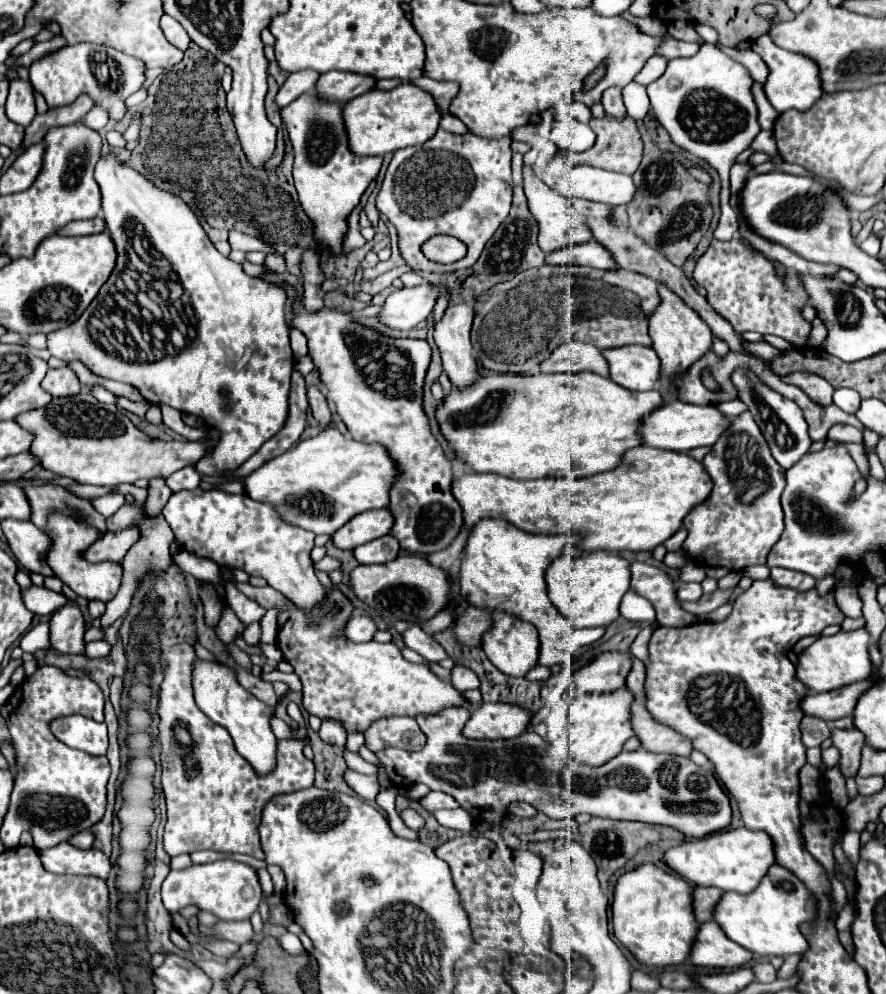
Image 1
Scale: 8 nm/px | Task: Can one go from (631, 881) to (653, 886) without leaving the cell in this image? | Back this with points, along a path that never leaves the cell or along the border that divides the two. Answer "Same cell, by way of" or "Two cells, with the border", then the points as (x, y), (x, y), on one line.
Same cell, by way of (642, 884)

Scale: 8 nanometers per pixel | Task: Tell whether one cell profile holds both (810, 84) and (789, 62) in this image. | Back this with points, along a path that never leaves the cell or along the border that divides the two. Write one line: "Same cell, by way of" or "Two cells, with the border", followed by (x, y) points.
Same cell, by way of (802, 71)

